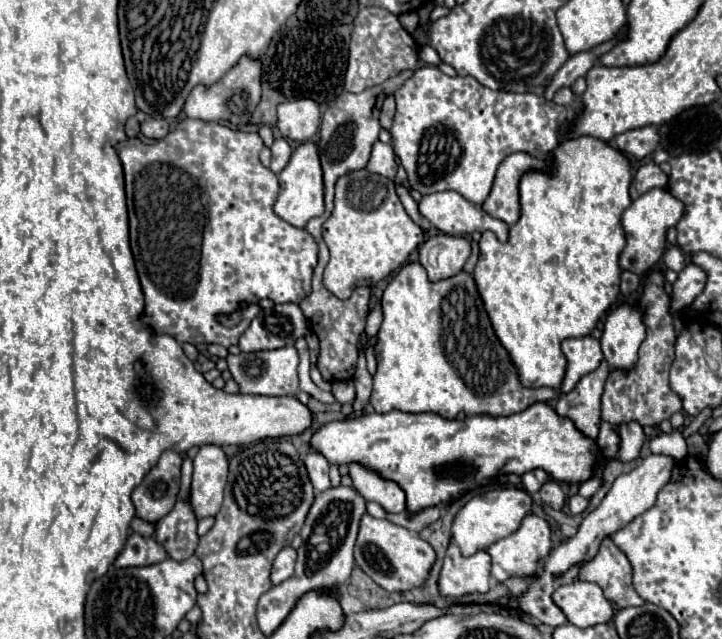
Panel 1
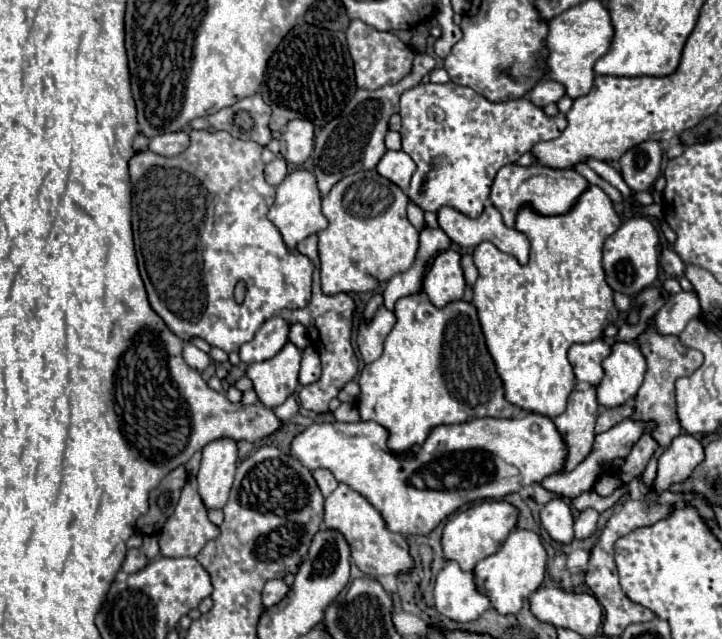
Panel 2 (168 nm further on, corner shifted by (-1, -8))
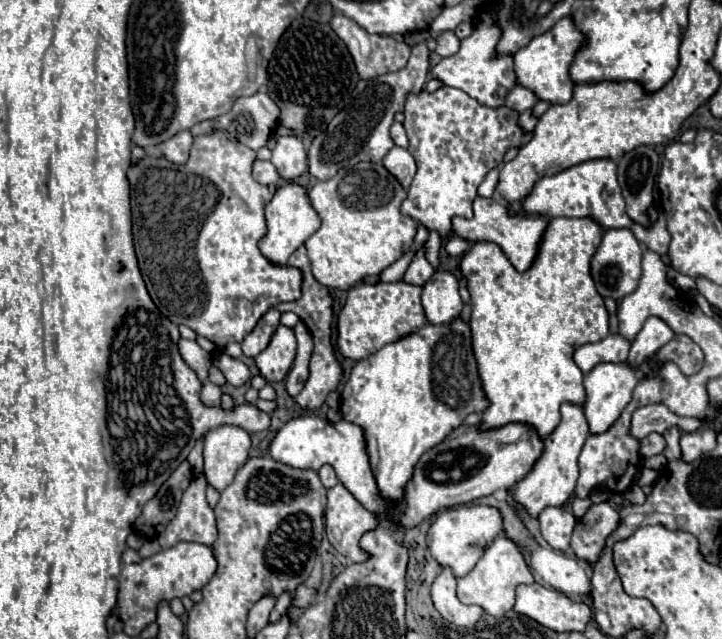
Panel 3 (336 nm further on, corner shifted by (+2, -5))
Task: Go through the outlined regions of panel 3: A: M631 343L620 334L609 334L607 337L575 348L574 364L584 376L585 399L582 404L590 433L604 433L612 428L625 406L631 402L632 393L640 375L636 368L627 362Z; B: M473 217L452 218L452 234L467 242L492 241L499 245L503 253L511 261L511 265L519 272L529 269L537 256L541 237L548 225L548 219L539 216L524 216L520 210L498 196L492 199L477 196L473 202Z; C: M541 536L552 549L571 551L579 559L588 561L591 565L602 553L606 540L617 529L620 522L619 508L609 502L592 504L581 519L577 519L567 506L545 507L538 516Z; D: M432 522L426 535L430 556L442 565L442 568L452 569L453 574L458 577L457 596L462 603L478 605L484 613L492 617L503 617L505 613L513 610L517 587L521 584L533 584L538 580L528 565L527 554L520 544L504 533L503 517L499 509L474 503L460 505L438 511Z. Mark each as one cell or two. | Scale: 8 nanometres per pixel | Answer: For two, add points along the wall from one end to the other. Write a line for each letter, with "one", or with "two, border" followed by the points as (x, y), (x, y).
A: two, border (626, 360), (600, 362), (583, 375)
B: one
C: two, border (578, 519), (571, 531), (570, 548)
D: two, border (503, 533), (500, 533), (481, 554), (475, 564), (458, 578)

